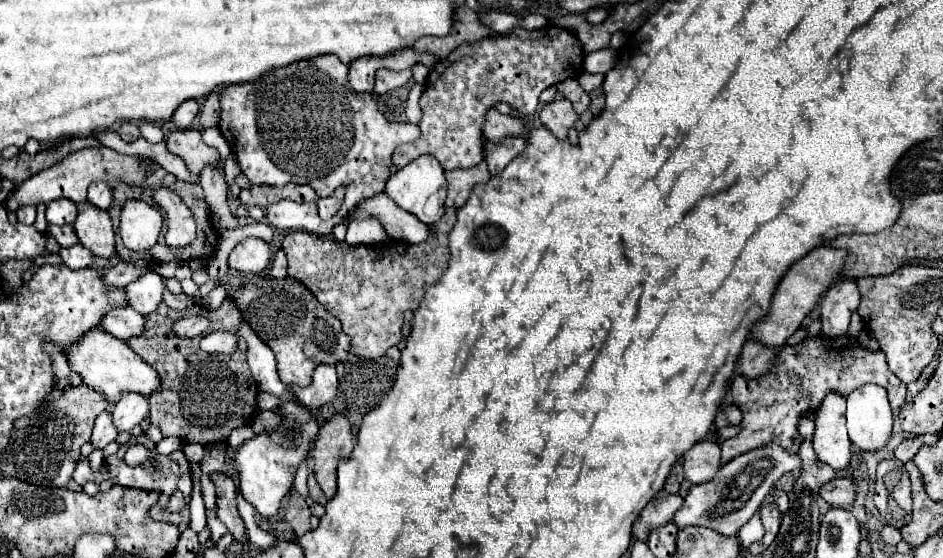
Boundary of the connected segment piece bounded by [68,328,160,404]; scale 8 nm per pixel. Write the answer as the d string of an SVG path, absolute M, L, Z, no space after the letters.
M94 328L88 334L80 338L78 344L72 344L72 350L68 354L70 370L78 372L86 386L100 392L108 402L116 404L122 394L126 392L138 392L142 396L150 396L160 390L160 378L158 372L146 364L126 342L114 338L112 334Z

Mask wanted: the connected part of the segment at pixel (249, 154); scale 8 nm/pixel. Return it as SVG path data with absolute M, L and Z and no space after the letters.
M316 56L316 60L298 60L288 68L276 68L268 76L260 76L252 84L228 86L220 94L222 116L220 130L234 150L242 174L250 184L308 184L314 192L324 198L330 196L338 186L346 186L346 208L330 220L320 220L316 204L296 204L290 200L276 202L266 208L266 224L278 230L306 230L318 236L328 236L336 224L348 218L358 202L384 190L390 178L392 152L404 142L414 142L420 136L420 128L414 124L388 122L380 112L370 94L352 92L348 84L348 64L336 60L336 56Z

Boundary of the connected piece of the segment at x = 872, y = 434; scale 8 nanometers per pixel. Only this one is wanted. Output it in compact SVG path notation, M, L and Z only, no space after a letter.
M864 384L848 396L848 434L852 444L876 454L886 448L892 434L892 410L886 390L878 384Z

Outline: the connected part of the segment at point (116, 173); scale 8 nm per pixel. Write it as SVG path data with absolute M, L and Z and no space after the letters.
M106 146L84 148L80 152L74 152L72 156L66 156L64 160L60 160L60 164L54 164L52 168L42 170L36 176L22 182L6 204L8 204L8 210L14 212L22 204L40 204L40 202L48 204L48 202L58 200L58 198L70 198L74 202L84 202L90 182L102 180L102 182L112 186L114 180L122 180L124 184L130 184L130 186L142 186L146 176L152 174L152 170L154 170L152 164L140 160L138 156L118 154L118 152L114 152L114 150L106 148Z

